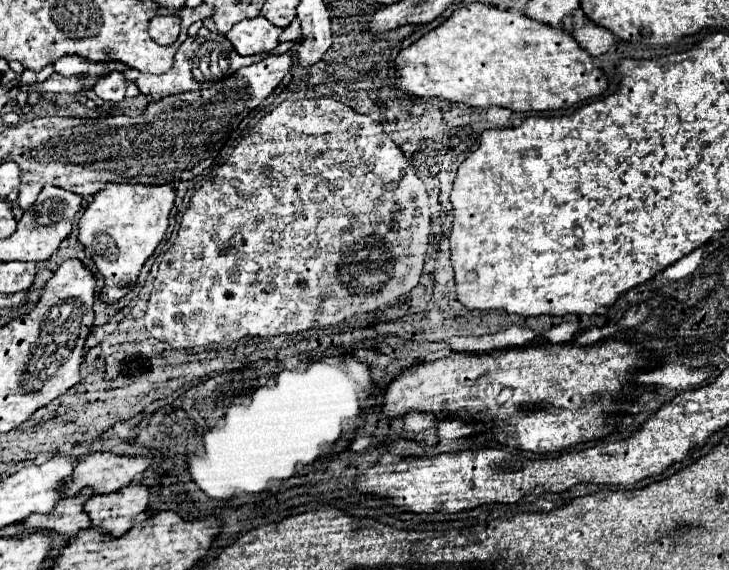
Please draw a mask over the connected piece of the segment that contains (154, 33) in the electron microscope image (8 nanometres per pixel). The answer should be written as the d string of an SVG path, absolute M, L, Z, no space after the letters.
M155 17L149 25L149 35L159 45L171 45L179 37L179 17Z

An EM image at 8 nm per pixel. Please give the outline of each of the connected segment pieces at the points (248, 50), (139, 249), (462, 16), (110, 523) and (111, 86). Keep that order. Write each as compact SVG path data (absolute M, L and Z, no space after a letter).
M255 17L241 21L231 29L225 37L231 41L233 49L239 55L255 55L255 53L267 53L273 51L279 45L279 35L283 31L275 25L271 25L265 17Z
M111 183L99 191L79 219L79 243L91 253L105 279L99 299L107 305L123 299L137 283L139 271L163 241L169 227L169 213L175 203L173 185Z
M469 3L455 13L437 29L423 35L411 47L398 54L395 64L399 89L411 89L411 95L419 97L441 97L453 103L465 103L471 107L507 107L511 111L557 111L569 109L591 97L599 97L607 87L607 77L593 63L591 55L563 29L529 19L523 13L501 11L483 3Z
M127 485L111 495L93 495L85 501L83 511L89 515L91 525L111 537L121 537L131 529L137 515L149 503L149 489L143 485Z
M113 71L111 75L99 79L93 91L103 101L123 101L125 99L125 85L127 85L125 75L119 71Z

